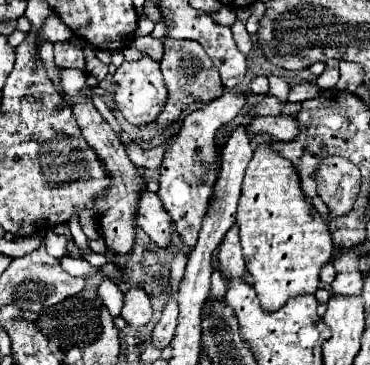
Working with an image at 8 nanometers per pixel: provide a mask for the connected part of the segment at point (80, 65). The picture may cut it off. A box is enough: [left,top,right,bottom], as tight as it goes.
[54,42,86,72]

